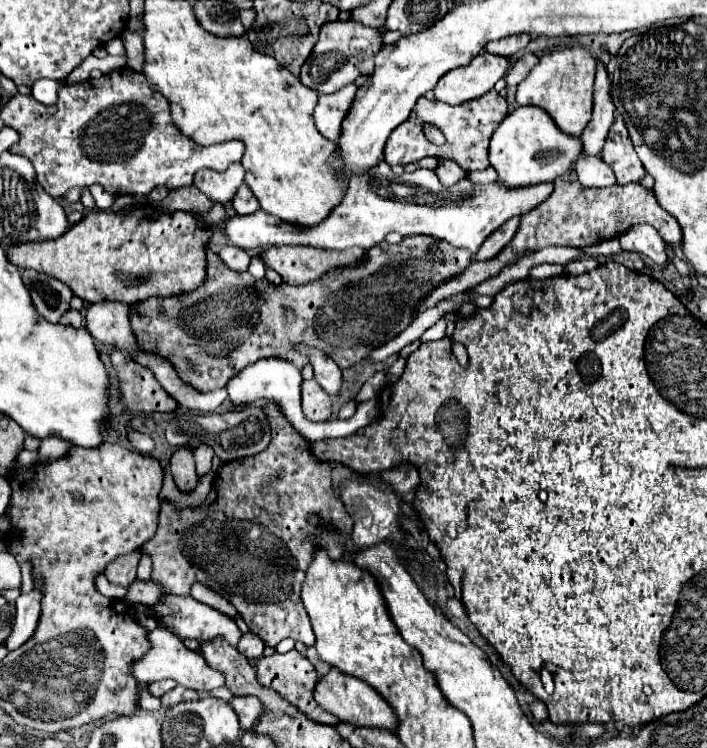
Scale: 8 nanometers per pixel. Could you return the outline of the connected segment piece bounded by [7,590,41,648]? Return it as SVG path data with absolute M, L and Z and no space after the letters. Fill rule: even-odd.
M31 590L29 594L23 594L17 598L15 624L7 642L17 642L17 648L19 648L23 642L31 638L39 620L39 600L41 600L39 590Z

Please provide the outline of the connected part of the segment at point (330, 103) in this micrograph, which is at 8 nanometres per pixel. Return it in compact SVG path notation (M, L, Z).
M347 84L339 92L333 94L319 94L319 102L315 106L315 126L327 140L337 140L343 116L347 114L353 96L357 92L355 84Z

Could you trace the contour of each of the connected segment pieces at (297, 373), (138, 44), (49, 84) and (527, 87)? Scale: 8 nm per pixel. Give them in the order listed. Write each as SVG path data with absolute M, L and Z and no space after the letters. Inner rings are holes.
M263 358L257 360L255 364L247 366L243 372L239 372L229 384L227 384L227 392L229 392L229 400L233 404L251 404L255 400L271 400L275 404L279 404L287 416L287 420L293 424L293 428L303 434L309 442L319 442L319 440L327 440L327 438L345 438L351 436L353 432L357 432L359 428L371 424L377 418L377 402L373 400L365 400L363 404L357 406L357 412L347 418L347 420L327 420L327 422L311 422L303 416L303 408L301 408L301 370L291 364L289 360L279 360L279 358Z
M125 28L125 32L121 32L121 42L127 48L127 66L133 70L141 70L143 66L143 40L141 34L131 32L129 28Z
M37 80L33 84L33 96L43 102L43 104L55 104L57 100L57 90L61 88L61 84L57 80Z
M557 48L543 54L539 64L517 86L517 104L533 104L547 110L565 134L579 136L591 120L595 64L595 58L585 48Z

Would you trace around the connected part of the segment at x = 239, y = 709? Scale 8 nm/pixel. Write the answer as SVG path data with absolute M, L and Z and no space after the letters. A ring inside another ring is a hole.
M239 696L239 698L233 698L231 706L233 706L233 710L239 716L241 730L245 730L245 732L253 730L253 726L263 716L263 706L259 704L257 696Z

